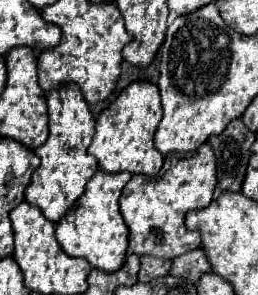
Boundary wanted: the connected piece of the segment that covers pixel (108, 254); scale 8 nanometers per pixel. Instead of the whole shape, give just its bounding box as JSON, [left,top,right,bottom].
[56,171,130,273]

